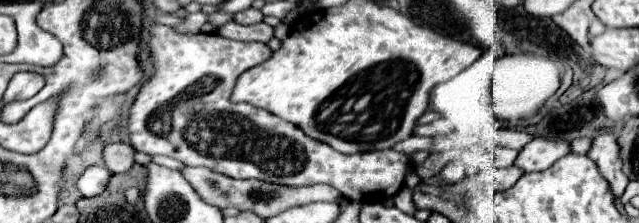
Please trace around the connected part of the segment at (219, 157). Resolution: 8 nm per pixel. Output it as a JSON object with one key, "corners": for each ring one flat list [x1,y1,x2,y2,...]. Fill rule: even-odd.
{"corners":[[151,24,149,28,149,60,155,68,153,76,143,82,127,118,129,144,137,152,165,154,181,160,187,166,203,166,225,174,229,178,259,178,263,182,275,182,281,186,307,186,329,184,337,188,345,198,357,202,383,202,399,192,403,186,409,158,395,150,373,150,357,154,341,154,331,146,305,136,297,126,249,104,231,104,229,94,235,80,247,68,265,62,271,56,271,48,263,42,237,42,217,33,177,34,171,26]]}

